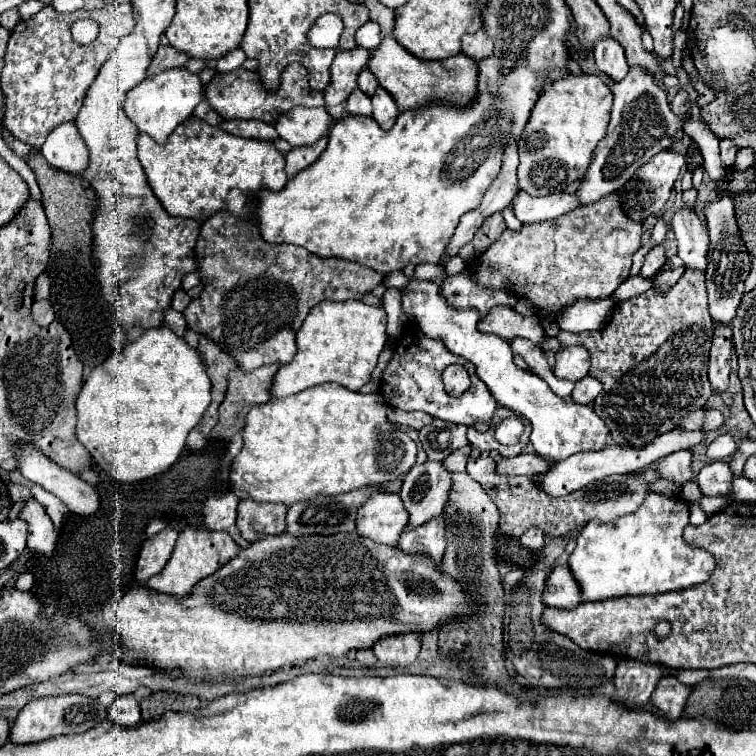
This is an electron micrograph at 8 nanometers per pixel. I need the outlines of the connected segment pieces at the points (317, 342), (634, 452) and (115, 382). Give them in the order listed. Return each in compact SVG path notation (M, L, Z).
M361 300L319 302L311 308L297 332L297 356L293 362L281 366L273 378L273 396L291 396L325 382L336 382L349 390L359 390L371 380L377 358L387 344L385 326L387 314L381 306L369 306Z
M675 428L671 432L665 432L661 436L657 436L653 442L649 442L643 448L631 448L631 446L619 446L619 444L611 444L605 446L601 450L591 450L591 452L579 452L573 454L561 462L555 462L553 468L543 474L537 482L543 486L545 492L549 492L551 496L565 496L573 490L579 490L583 486L587 486L589 482L613 476L613 474L629 474L629 472L637 472L641 468L647 468L649 464L657 462L661 456L667 456L671 452L677 450L685 450L685 448L693 448L695 444L699 444L703 440L703 432L685 432L681 428Z
M161 326L161 328L149 328L145 330L133 344L129 344L127 348L123 348L121 352L113 354L111 358L107 358L103 364L93 368L93 372L89 374L89 378L83 382L83 388L77 396L77 428L75 428L75 434L79 438L79 442L89 450L89 454L93 456L93 460L99 464L99 468L103 468L111 478L119 480L119 482L137 482L137 480L145 480L145 478L151 478L151 476L157 476L161 472L165 472L183 452L185 448L185 442L187 442L187 436L189 432L199 424L203 412L207 410L211 402L211 380L209 380L209 374L205 372L205 362L201 360L201 352L193 346L189 346L185 342L185 338L177 336L171 328L167 326Z

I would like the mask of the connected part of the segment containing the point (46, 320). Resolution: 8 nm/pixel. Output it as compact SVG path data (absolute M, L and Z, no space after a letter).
M39 300L39 302L33 302L33 320L39 324L39 326L49 326L55 318L55 312L51 308L51 302L49 300Z

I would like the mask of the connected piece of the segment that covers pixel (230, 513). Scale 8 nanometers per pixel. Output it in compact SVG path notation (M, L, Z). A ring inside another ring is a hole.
M225 492L223 496L209 498L203 506L203 520L209 530L225 530L241 548L247 548L249 542L241 536L235 524L237 504L239 504L239 498L233 492Z

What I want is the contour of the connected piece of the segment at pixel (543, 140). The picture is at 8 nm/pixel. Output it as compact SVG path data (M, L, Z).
M569 74L563 80L547 84L543 88L541 98L537 100L537 104L531 112L531 118L525 126L525 132L521 134L521 140L519 140L519 172L517 172L519 190L523 190L531 196L547 196L547 194L563 192L571 182L581 178L593 160L593 152L595 152L597 144L605 138L611 104L613 104L613 92L597 76Z

